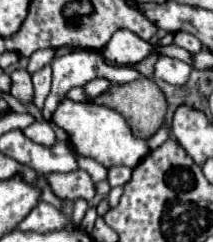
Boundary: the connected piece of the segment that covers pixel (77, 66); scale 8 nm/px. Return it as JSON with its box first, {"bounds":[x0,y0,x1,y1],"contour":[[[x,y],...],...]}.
{"bounds":[41,51,141,119],"contour":[[[75,51],[61,55],[51,63],[51,69],[53,69],[53,87],[41,110],[45,119],[52,118],[57,105],[67,97],[67,91],[71,87],[85,85],[97,77],[103,77],[111,83],[129,83],[141,77],[137,69],[107,65],[99,53],[89,51]]]}

